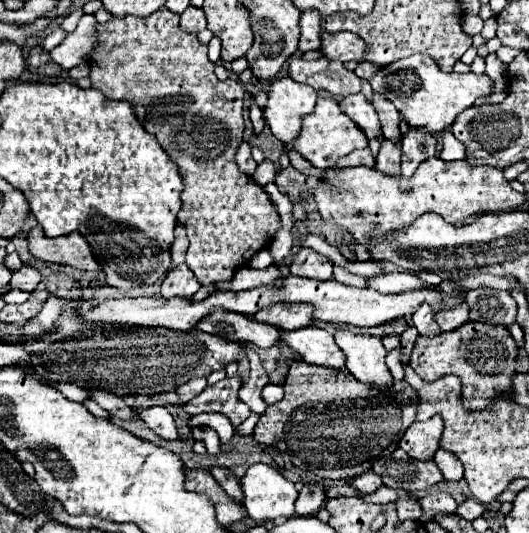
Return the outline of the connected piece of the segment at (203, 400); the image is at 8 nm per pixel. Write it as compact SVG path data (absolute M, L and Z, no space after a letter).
M238 375L230 379L226 377L216 385L208 385L200 395L196 395L184 405L184 411L188 415L198 415L204 411L218 411L226 415L234 427L238 427L250 415L250 407L242 403L238 397L240 385L242 381Z

